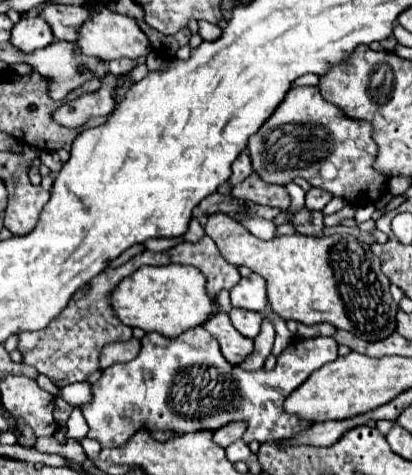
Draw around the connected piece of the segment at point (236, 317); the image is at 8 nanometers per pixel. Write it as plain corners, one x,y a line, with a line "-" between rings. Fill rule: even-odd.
232,308
228,316
230,316
234,328
242,336
256,338
256,334
260,332
260,322
262,322
262,314
260,312
248,312
248,310
240,310
240,308

